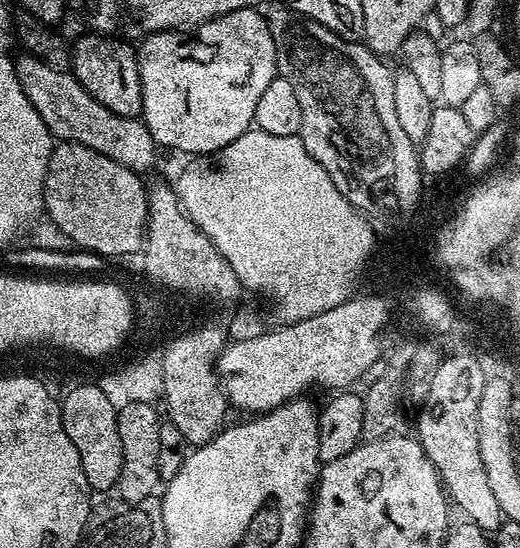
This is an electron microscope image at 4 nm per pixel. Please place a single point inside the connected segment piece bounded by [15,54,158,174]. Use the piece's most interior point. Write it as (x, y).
(70, 114)

